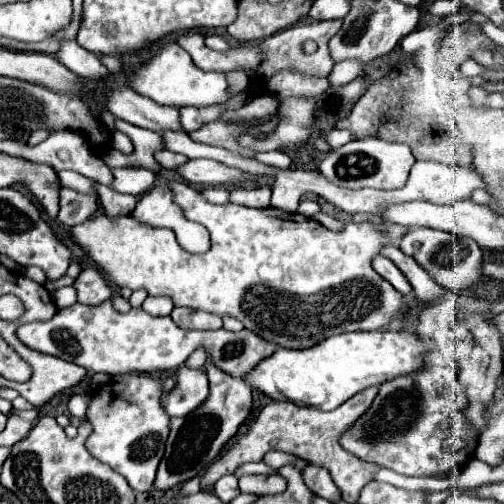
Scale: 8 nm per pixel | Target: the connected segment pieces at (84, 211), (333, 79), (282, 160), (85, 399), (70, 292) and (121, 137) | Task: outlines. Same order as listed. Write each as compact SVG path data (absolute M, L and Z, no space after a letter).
M61 189L59 191L59 221L63 225L77 225L89 219L97 211L97 197L93 193L79 193L75 189Z
M341 61L333 67L333 71L329 75L329 83L347 85L349 81L357 79L357 75L361 75L363 71L365 71L365 65L361 65L361 61Z
M270 151L257 153L254 156L254 159L279 169L290 169L291 168L291 159L283 151Z
M89 393L73 395L73 397L71 397L71 401L69 401L69 413L71 413L73 417L79 417L79 419L83 419L83 417L87 415L89 403L91 403L91 395L89 395Z
M63 287L53 293L53 301L57 307L69 307L75 303L75 289L73 287Z
M111 131L111 147L121 151L121 153L131 153L133 151L132 141L125 133L119 133L119 131Z

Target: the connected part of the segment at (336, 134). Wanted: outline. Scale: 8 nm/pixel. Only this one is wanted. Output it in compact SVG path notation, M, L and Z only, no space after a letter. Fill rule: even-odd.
M331 129L331 131L325 135L325 139L327 139L327 143L335 149L335 147L341 147L341 145L349 143L349 141L355 139L355 137L353 137L353 133L349 133L349 131L345 131L345 129Z

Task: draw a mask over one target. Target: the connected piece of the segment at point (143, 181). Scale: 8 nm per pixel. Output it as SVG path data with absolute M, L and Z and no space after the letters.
M113 169L113 183L110 186L117 193L129 193L129 195L143 195L149 191L155 183L155 175L145 169Z

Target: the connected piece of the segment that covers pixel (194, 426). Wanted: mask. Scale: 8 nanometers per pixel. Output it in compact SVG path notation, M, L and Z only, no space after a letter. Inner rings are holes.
M207 357L205 369L209 375L209 397L189 415L185 417L171 417L169 423L169 437L165 443L165 455L161 459L155 487L165 491L185 481L201 475L207 465L219 455L223 445L237 433L239 425L247 419L251 411L251 389L241 381L211 365L211 357Z

